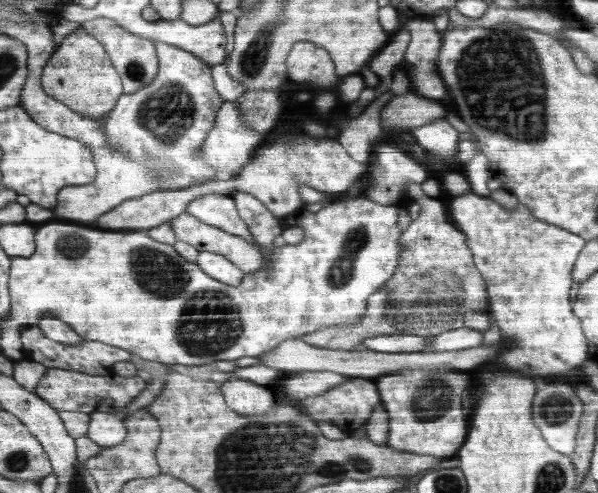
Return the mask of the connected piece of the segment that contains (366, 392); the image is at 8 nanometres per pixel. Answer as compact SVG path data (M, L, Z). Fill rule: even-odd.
M352 377L335 388L329 388L327 392L323 392L319 396L299 401L299 406L303 406L302 410L307 410L307 414L311 414L311 418L315 418L315 422L331 422L337 428L341 428L343 432L351 435L373 416L374 410L380 404L379 392L378 386L373 384L373 380Z

